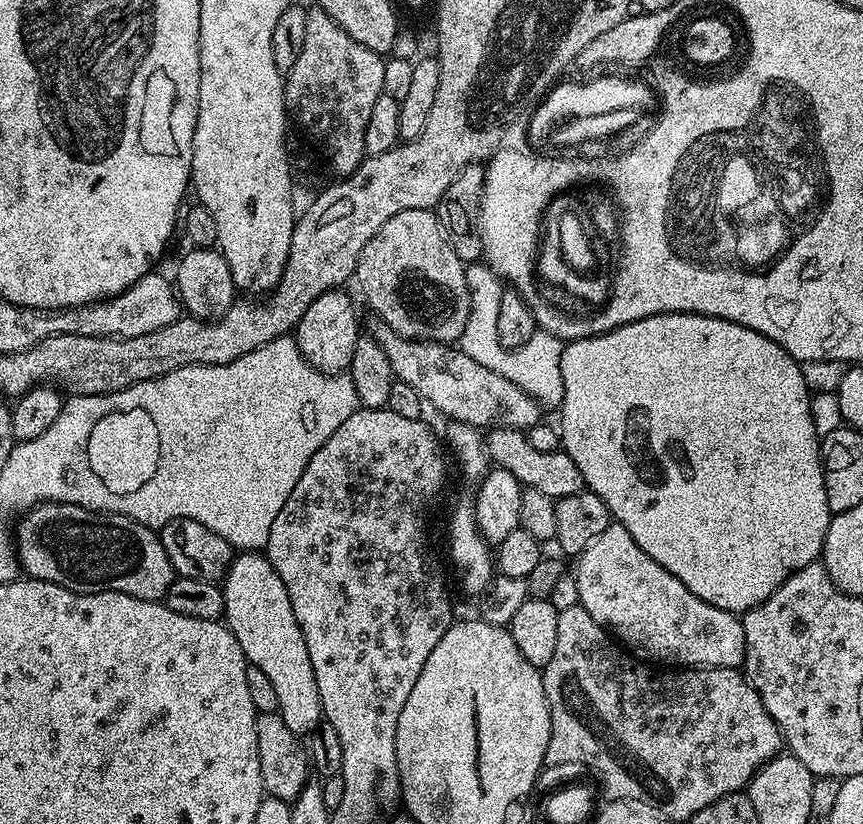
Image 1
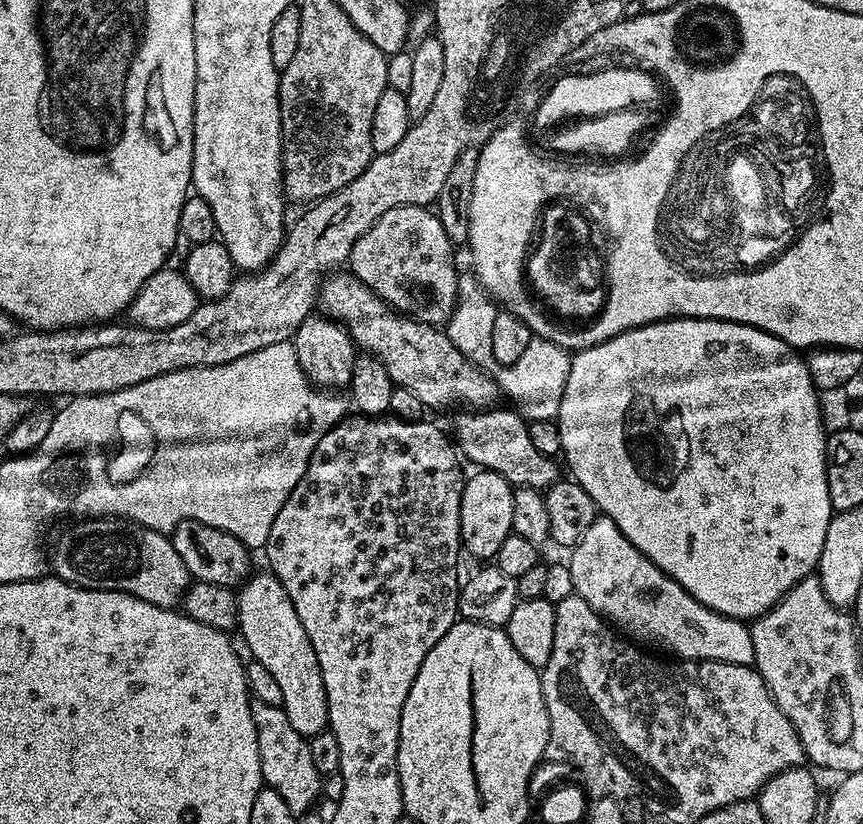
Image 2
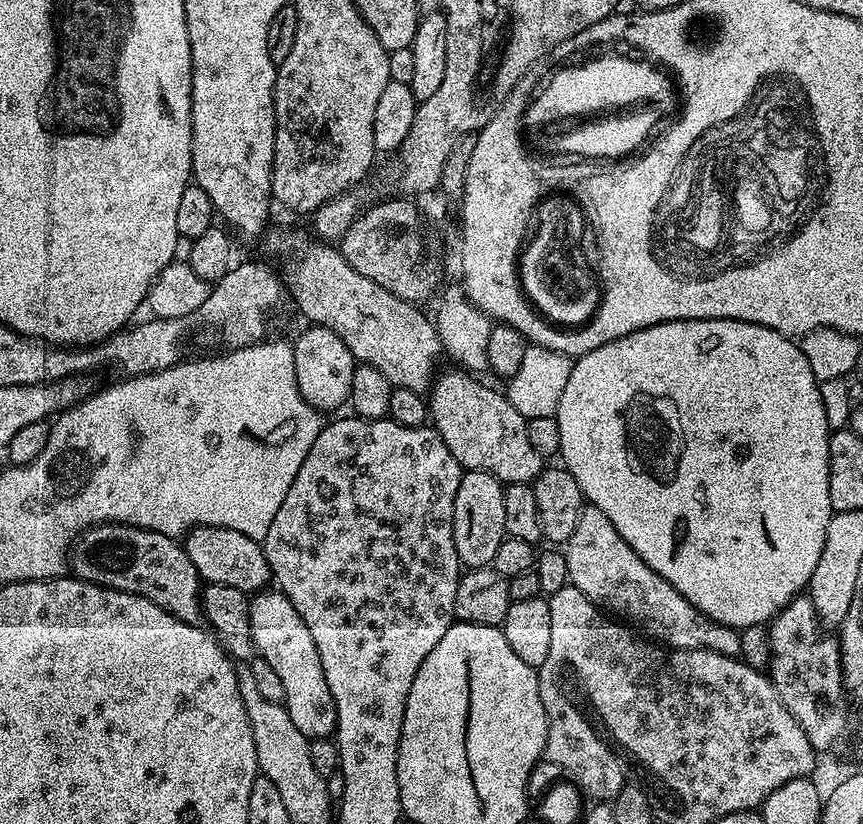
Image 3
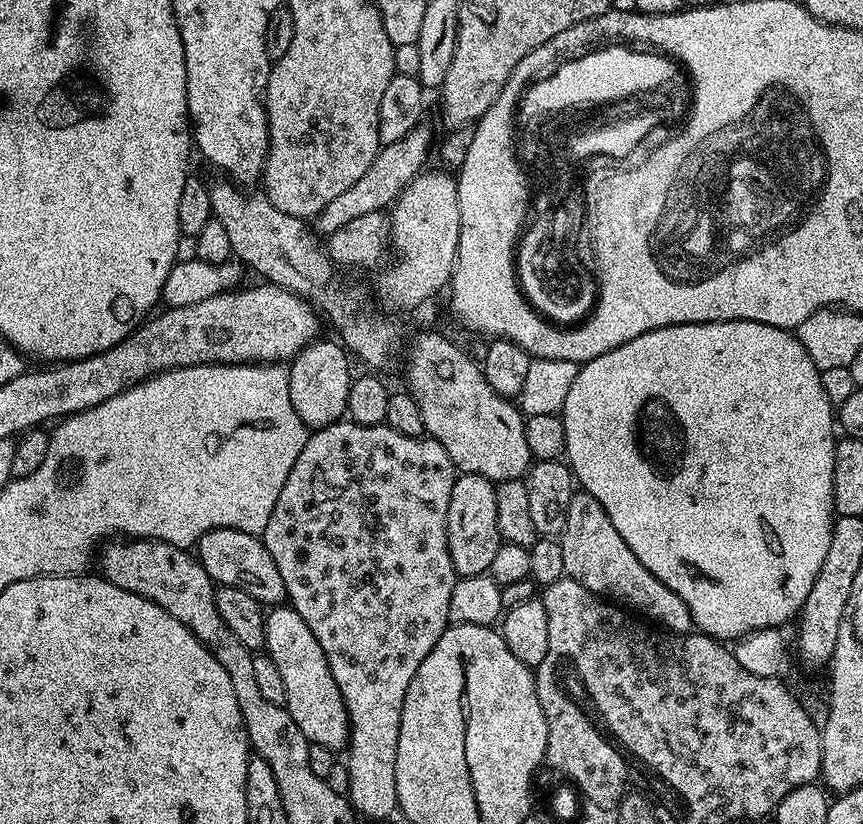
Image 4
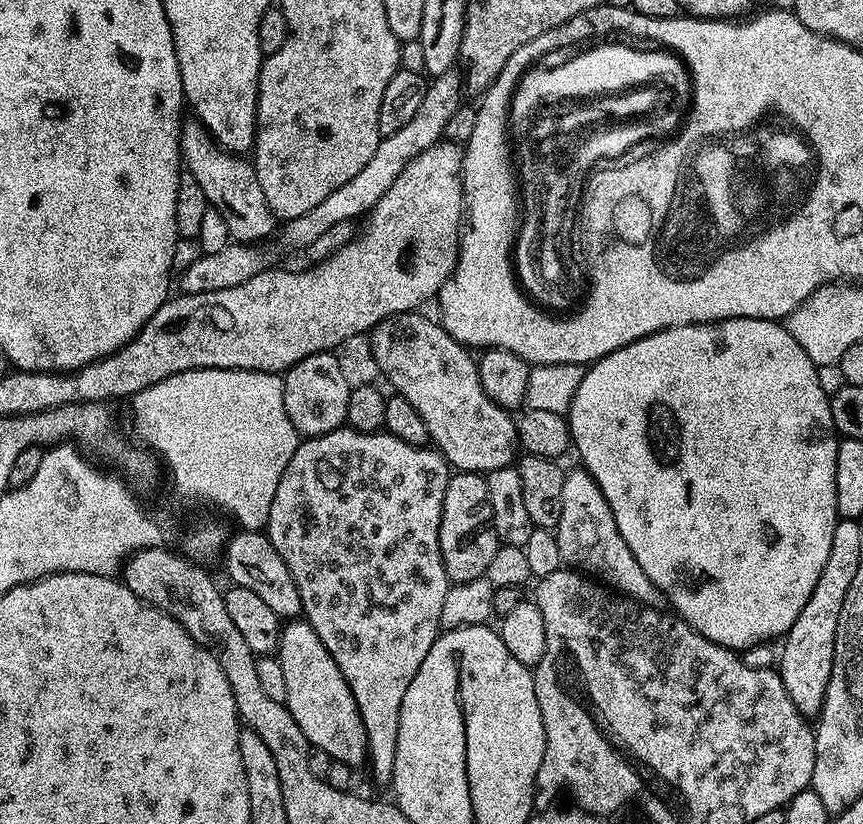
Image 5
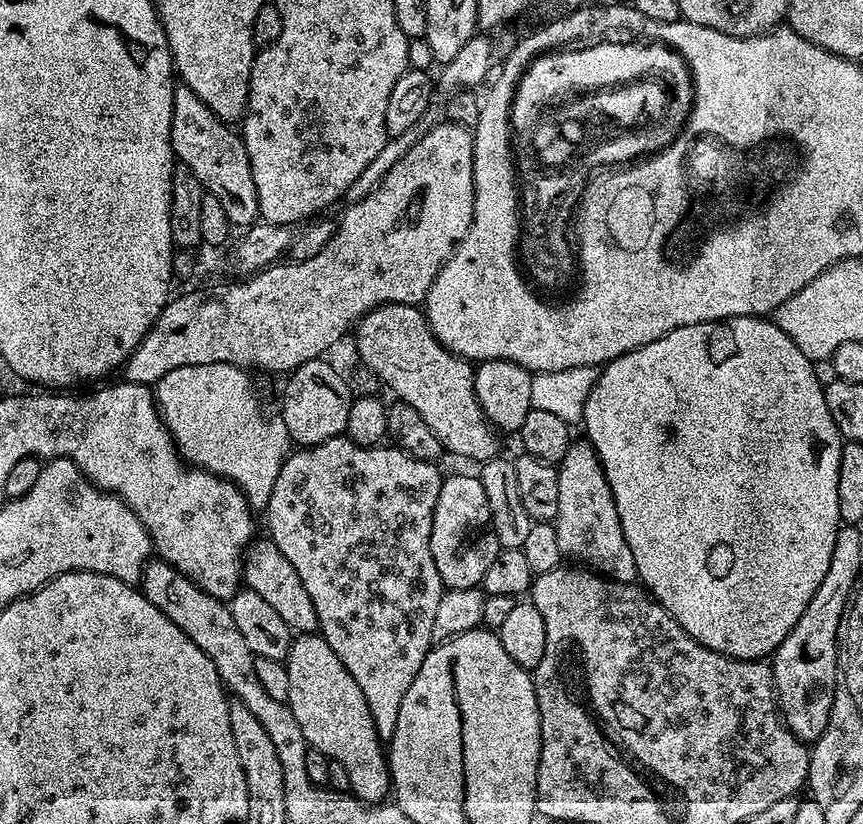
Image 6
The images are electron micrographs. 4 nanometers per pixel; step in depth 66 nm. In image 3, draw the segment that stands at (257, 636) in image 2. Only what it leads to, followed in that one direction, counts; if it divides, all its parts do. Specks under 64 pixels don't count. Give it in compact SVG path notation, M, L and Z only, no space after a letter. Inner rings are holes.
M279 590L255 593L251 597L250 607L250 641L260 651L257 652L259 659L270 662L278 678L282 678L282 686L286 686L283 705L290 718L294 718L294 726L298 726L298 730L309 738L331 737L336 730L336 703L330 694L330 686L326 686L322 658L318 658L318 646L314 646L314 638L310 630L306 630L306 622L290 598Z

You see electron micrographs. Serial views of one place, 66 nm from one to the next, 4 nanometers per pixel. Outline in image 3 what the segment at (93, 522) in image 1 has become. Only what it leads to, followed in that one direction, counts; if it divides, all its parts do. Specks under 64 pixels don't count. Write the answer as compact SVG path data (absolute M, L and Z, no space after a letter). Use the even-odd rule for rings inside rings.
M97 524L76 537L70 549L70 572L77 580L145 596L174 618L199 625L202 620L202 581L194 562L173 537L129 524Z

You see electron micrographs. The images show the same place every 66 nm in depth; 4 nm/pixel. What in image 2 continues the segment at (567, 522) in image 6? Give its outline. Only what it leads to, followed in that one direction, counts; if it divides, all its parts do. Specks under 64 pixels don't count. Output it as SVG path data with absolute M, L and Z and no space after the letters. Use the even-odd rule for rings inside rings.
M597 515L596 520L590 524L590 530L582 534L570 555L572 560L567 561L567 566L570 578L574 578L573 593L583 598L598 615L604 617L609 625L619 629L625 637L640 644L646 642L658 646L679 659L722 661L746 666L755 663L753 636L749 625L702 606L702 602L698 602L682 585L670 579L658 566L654 566L654 562L650 562L646 554L639 552L609 516Z

